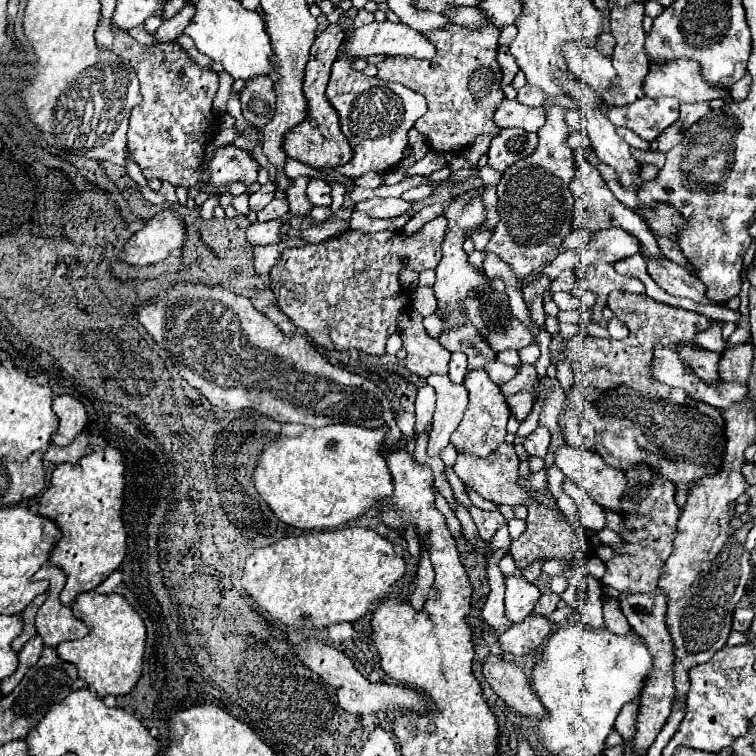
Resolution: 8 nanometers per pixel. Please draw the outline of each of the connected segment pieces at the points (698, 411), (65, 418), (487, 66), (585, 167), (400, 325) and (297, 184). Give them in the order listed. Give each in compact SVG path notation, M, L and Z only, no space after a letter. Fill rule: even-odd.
M615 290L609 294L607 300L615 316L629 328L629 336L625 340L593 338L587 334L577 334L571 340L565 340L561 334L551 336L551 364L559 364L565 360L573 362L575 380L571 388L565 390L567 406L559 416L559 426L563 428L565 440L577 448L595 450L613 468L627 470L629 466L645 462L647 466L653 466L653 470L657 470L659 474L665 474L665 478L673 480L677 486L689 488L695 480L715 474L721 464L721 452L725 446L723 416L721 410L713 406L685 398L683 390L673 390L661 382L649 382L649 350L653 350L657 342L669 346L671 350L677 350L677 342L693 342L695 334L709 326L711 320L697 312L655 302L645 294Z
M57 396L53 400L53 412L59 418L59 428L51 438L51 444L67 446L79 432L83 432L87 424L87 412L73 396Z
M483 24L475 30L463 26L447 26L439 30L423 32L423 36L435 44L435 56L431 60L417 60L411 56L387 56L377 64L379 78L401 82L403 86L419 92L427 100L427 112L415 122L415 128L425 134L433 150L437 152L461 152L479 134L497 136L493 126L493 110L505 98L499 90L501 68L497 64L497 40L499 28Z
M579 162L577 170L575 170L575 178L571 182L571 192L575 198L575 206L573 206L573 230L577 228L589 228L589 230L603 230L603 228L623 228L631 234L637 234L637 238L641 240L641 244L645 246L645 254L649 254L649 258L657 258L657 254L661 254L655 238L651 236L647 224L629 208L625 208L615 196L613 192L607 188L605 180L601 178L599 170L587 162Z
M411 306L401 312L397 318L397 330L403 340L403 348L407 350L405 366L425 378L429 374L447 374L449 352L425 332L423 316Z
M299 176L293 180L293 184L289 188L285 188L285 196L289 200L289 208L291 208L291 214L295 216L309 216L309 210L311 210L311 202L307 200L307 184L309 184L309 176Z

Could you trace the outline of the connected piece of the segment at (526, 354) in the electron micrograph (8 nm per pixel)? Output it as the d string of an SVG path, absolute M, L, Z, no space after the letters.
M533 342L519 352L521 364L535 364L539 358L539 346Z

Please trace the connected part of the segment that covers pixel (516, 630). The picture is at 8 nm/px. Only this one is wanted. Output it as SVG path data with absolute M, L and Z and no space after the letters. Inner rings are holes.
M529 616L499 636L499 648L513 656L529 654L541 646L551 628L553 624L545 616Z

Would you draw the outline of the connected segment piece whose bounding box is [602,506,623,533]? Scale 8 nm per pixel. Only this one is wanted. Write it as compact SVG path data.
M602 506L605 512L606 517L606 527L617 533L623 531L623 519L617 513L613 512L612 510Z

